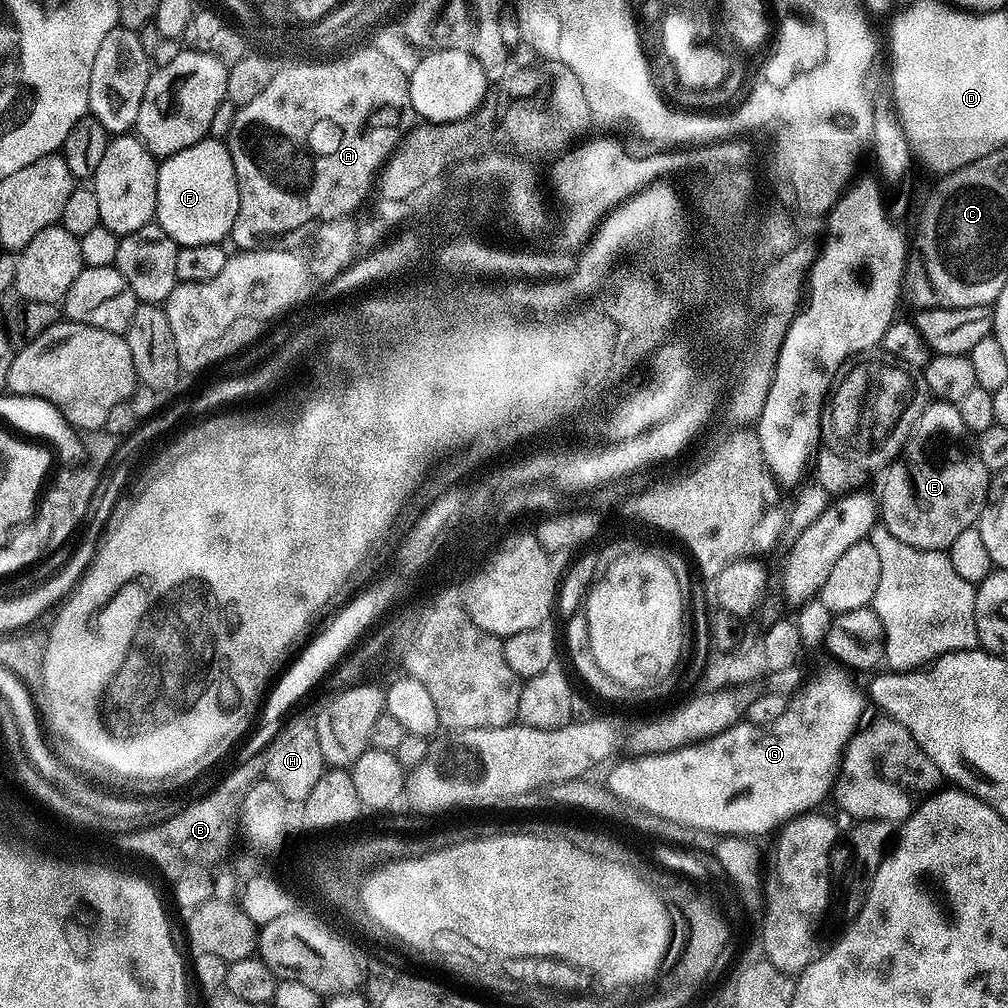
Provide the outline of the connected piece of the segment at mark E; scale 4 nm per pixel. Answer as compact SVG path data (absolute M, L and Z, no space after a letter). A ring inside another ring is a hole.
M933 399L925 403L914 430L904 441L902 455L888 465L883 476L884 485L880 488L880 496L878 495L878 516L882 526L890 534L894 534L898 542L906 542L906 546L914 546L918 550L947 550L954 538L962 534L962 530L973 527L979 521L984 503L988 501L990 474L986 466L982 466L973 433L968 431L966 422L962 422L959 407L947 400Z

